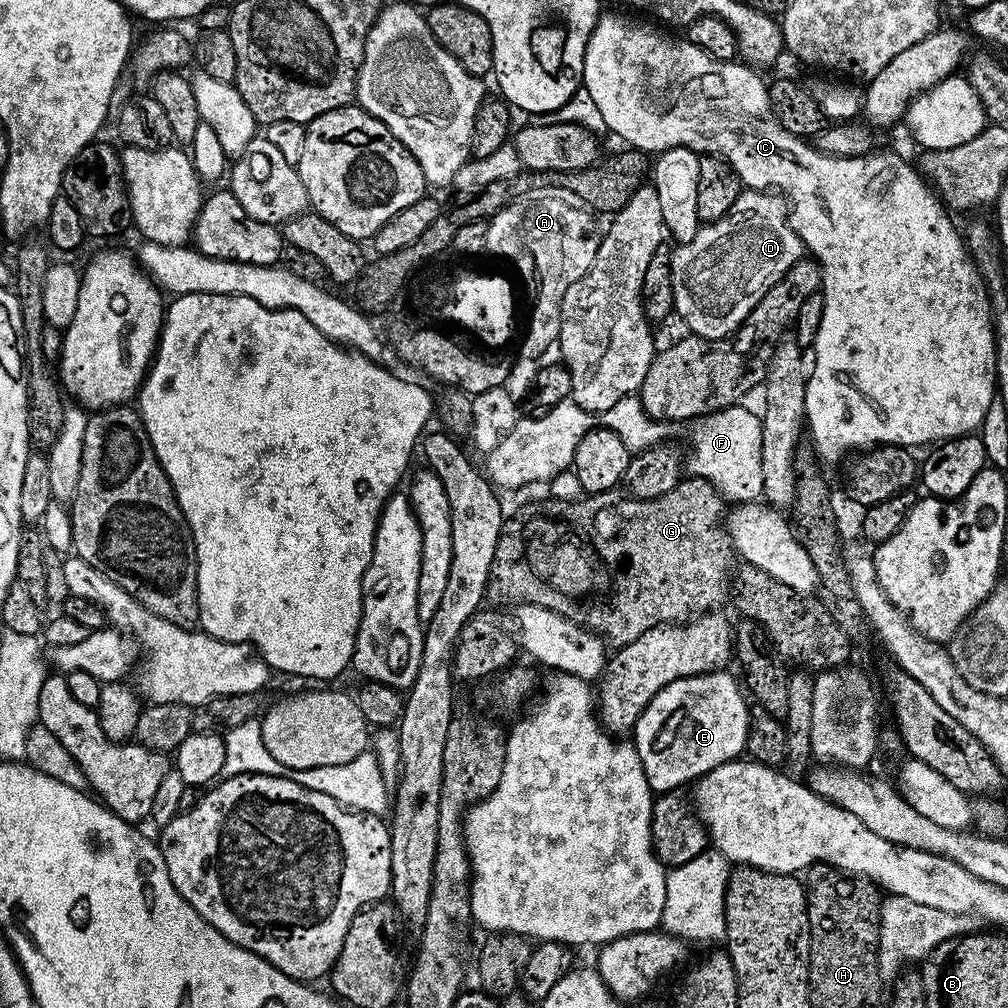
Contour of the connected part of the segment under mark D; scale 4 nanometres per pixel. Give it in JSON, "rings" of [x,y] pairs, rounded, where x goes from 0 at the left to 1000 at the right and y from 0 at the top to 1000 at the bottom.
{"rings":[[[738,188],[719,214],[697,223],[683,242],[667,246],[669,310],[679,316],[686,332],[724,334],[760,290],[799,253],[799,244],[782,218],[783,209],[781,197],[769,189]]]}

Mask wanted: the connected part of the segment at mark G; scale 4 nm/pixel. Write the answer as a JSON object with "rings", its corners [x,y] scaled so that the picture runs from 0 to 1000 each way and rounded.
{"rings":[[[689,474],[676,475],[675,481],[652,496],[630,496],[625,491],[616,490],[614,487],[589,488],[580,491],[580,496],[536,496],[533,500],[524,500],[517,508],[512,508],[500,517],[500,525],[496,528],[494,542],[490,546],[490,558],[484,566],[484,587],[492,590],[496,595],[512,595],[516,599],[529,599],[538,601],[542,605],[550,605],[558,609],[563,615],[576,619],[594,629],[604,638],[612,642],[619,642],[636,632],[641,625],[648,624],[654,619],[668,617],[682,617],[691,611],[698,610],[715,602],[714,598],[724,591],[724,576],[728,571],[728,545],[726,536],[719,524],[720,496],[710,484],[702,477]]]}

